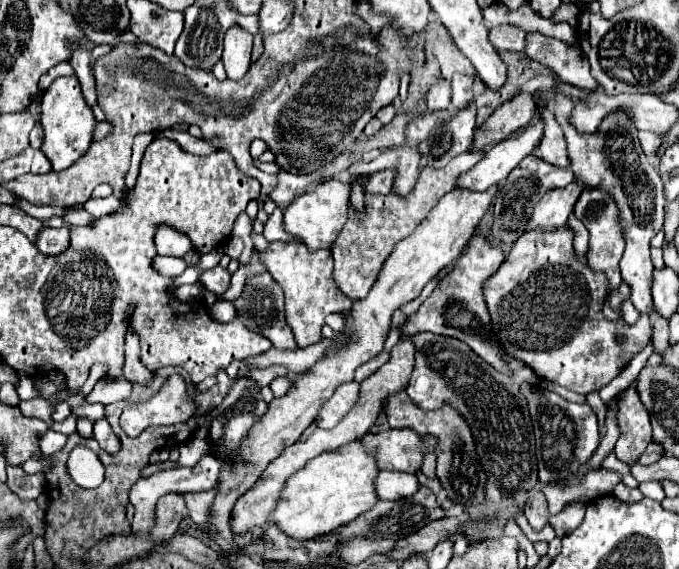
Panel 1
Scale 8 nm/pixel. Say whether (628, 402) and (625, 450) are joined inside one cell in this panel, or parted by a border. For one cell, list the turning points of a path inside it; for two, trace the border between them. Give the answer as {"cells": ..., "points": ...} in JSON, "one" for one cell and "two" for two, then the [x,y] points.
{"cells":"one","points":[[630,427]]}

